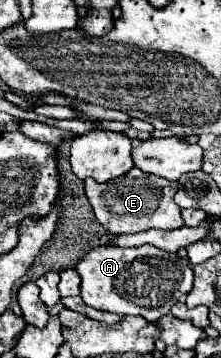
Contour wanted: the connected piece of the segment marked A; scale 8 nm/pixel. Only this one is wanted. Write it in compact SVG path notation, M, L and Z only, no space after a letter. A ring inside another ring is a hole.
M98 246L84 254L76 272L82 276L82 298L88 306L122 316L142 316L156 322L170 312L170 308L192 290L194 270L188 258L164 252L154 246L120 248Z

